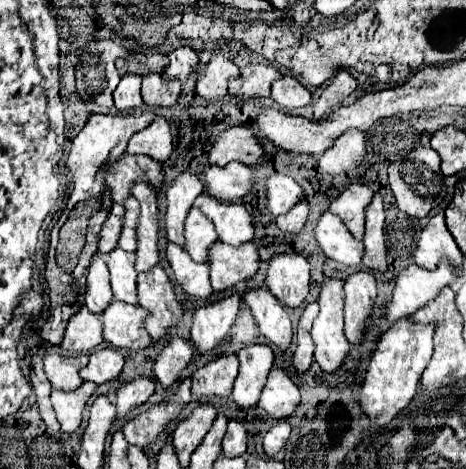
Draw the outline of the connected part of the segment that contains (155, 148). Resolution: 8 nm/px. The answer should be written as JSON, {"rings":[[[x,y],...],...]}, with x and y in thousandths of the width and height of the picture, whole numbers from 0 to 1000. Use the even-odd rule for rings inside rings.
{"rings":[[[337,249],[320,271],[290,284],[273,309],[273,326],[311,326],[333,343],[354,343],[367,330],[367,275],[354,249]]]}

